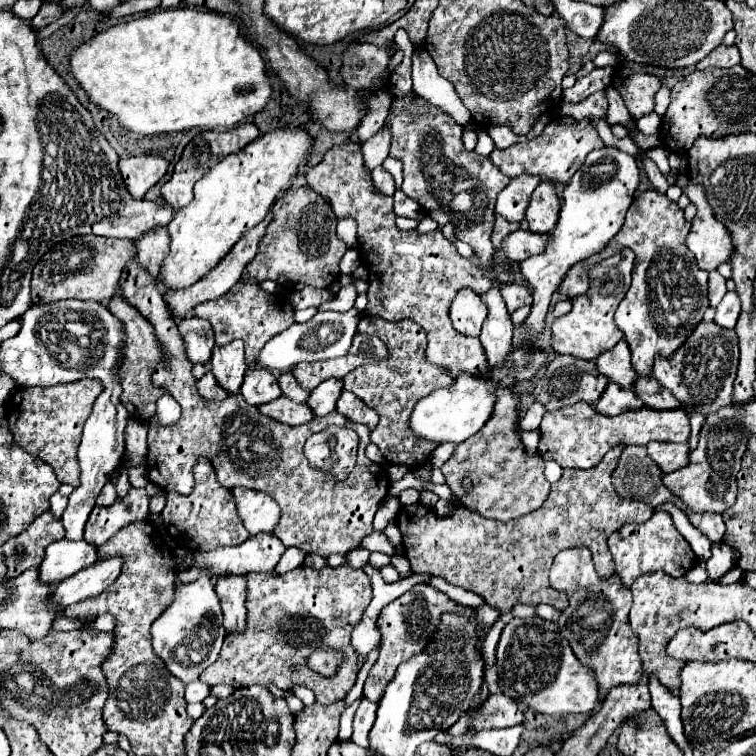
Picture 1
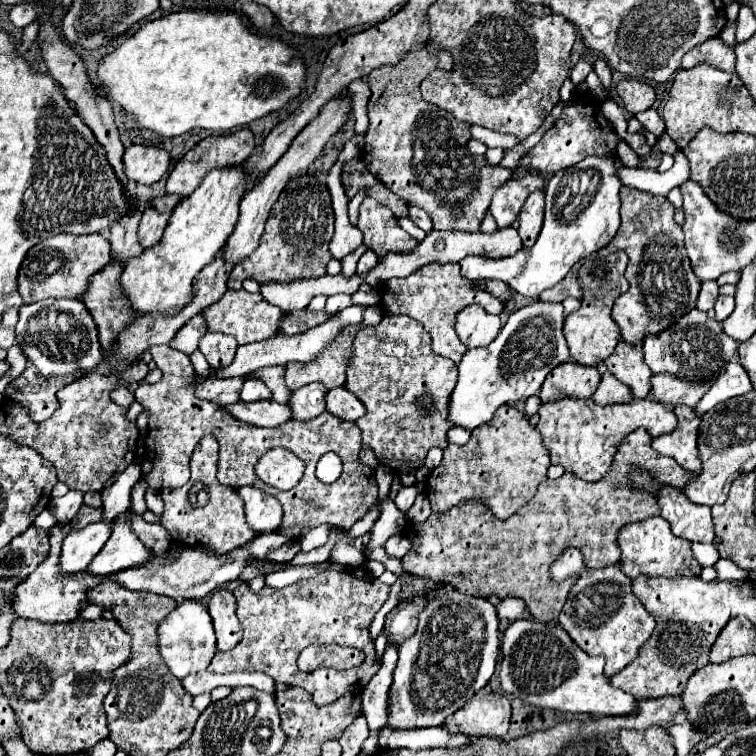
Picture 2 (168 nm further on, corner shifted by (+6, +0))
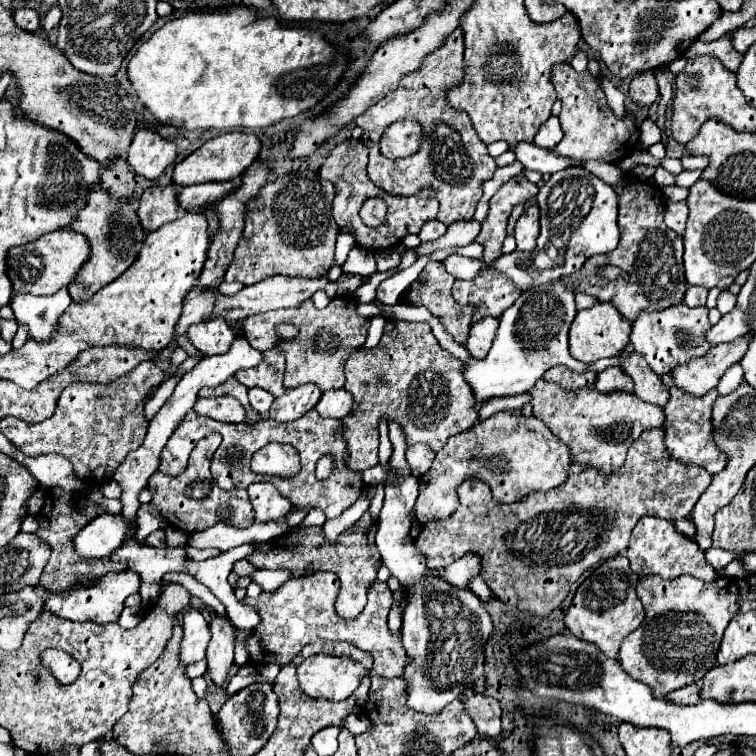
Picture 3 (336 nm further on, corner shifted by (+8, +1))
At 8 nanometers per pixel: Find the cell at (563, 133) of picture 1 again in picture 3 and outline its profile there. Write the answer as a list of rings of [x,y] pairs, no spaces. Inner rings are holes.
[[[564,62],[554,66],[552,70],[552,80],[554,88],[558,94],[558,100],[562,102],[562,112],[560,112],[560,126],[564,132],[564,138],[556,144],[552,150],[558,156],[566,156],[576,162],[584,160],[600,160],[600,162],[616,162],[624,158],[624,148],[626,154],[632,154],[634,144],[638,140],[638,128],[634,126],[632,118],[626,116],[626,120],[618,120],[614,112],[608,108],[604,92],[594,76],[588,72],[574,72],[574,68]]]

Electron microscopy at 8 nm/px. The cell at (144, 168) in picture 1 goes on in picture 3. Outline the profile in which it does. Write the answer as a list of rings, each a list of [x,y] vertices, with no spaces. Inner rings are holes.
[[[138,130],[128,150],[128,162],[138,176],[158,178],[176,158],[176,146],[150,130]]]

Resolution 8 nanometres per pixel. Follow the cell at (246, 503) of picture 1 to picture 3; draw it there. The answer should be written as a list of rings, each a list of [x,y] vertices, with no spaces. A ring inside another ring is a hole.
[[[258,482],[248,486],[248,496],[254,506],[256,522],[276,522],[290,512],[290,502],[278,494],[270,482]]]

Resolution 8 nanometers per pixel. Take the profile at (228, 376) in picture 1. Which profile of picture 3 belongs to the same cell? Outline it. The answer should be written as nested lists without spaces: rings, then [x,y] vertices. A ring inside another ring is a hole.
[[[214,318],[190,326],[188,338],[204,356],[212,356],[226,354],[230,350],[234,342],[234,332],[230,330],[230,326],[226,326],[224,318]]]

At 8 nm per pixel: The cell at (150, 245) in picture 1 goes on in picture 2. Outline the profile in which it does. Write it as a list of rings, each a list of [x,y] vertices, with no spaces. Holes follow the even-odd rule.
[[[146,207],[140,227],[138,227],[138,237],[144,249],[156,245],[166,229],[166,223],[170,219],[170,213],[158,213],[154,207]]]

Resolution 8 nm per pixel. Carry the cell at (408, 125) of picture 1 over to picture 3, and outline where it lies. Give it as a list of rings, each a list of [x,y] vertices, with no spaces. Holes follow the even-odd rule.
[[[454,30],[440,48],[430,52],[418,70],[402,76],[396,90],[386,94],[386,98],[378,100],[374,106],[370,106],[364,114],[356,118],[356,124],[364,130],[362,142],[370,148],[370,162],[368,162],[368,176],[370,180],[390,192],[390,194],[402,194],[402,196],[414,196],[422,192],[424,188],[432,190],[434,198],[440,202],[438,220],[446,226],[458,220],[472,220],[476,204],[482,196],[482,182],[486,182],[494,170],[498,168],[494,158],[488,154],[486,144],[478,138],[476,130],[472,128],[472,122],[466,114],[452,110],[444,96],[444,84],[458,84],[464,74],[462,64],[464,44],[462,44],[462,32]],[[402,118],[418,120],[422,126],[422,138],[420,148],[416,154],[408,158],[390,160],[384,158],[378,142],[384,134],[384,130]]]

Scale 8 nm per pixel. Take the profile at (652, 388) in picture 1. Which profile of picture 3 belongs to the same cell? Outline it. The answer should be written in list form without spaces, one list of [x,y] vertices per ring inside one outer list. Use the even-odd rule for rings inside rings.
[[[750,334],[746,338],[738,338],[730,344],[716,344],[712,346],[702,358],[690,360],[688,364],[682,364],[668,374],[662,376],[662,382],[666,388],[680,388],[690,396],[704,396],[712,388],[716,388],[718,380],[730,368],[732,364],[740,362],[746,346],[748,346]]]

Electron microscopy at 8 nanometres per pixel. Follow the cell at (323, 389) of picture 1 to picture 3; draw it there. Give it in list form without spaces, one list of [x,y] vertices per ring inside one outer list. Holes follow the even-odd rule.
[[[302,384],[294,390],[286,390],[284,396],[274,400],[268,416],[278,422],[294,422],[302,414],[312,410],[318,404],[320,396],[322,392],[314,384]]]

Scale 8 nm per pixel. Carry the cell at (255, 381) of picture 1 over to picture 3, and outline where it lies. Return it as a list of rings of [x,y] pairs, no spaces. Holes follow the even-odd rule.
[[[250,388],[248,390],[248,396],[250,396],[250,406],[260,414],[260,416],[266,416],[272,402],[274,402],[274,396],[266,390],[260,390],[260,388]]]

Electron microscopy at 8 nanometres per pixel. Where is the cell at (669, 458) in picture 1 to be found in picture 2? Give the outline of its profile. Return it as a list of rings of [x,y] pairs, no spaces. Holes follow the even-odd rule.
[[[674,407],[678,417],[678,425],[672,433],[660,435],[652,441],[652,447],[666,457],[672,457],[680,467],[688,471],[700,471],[700,453],[698,453],[698,425],[700,417],[696,415],[694,407]]]

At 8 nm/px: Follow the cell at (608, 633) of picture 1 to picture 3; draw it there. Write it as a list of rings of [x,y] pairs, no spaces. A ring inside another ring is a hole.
[[[624,554],[606,560],[578,586],[572,604],[564,616],[566,628],[576,638],[594,644],[608,658],[616,660],[624,638],[632,634],[644,620],[644,608],[636,596],[636,584],[638,584],[638,576],[630,570],[628,558]]]

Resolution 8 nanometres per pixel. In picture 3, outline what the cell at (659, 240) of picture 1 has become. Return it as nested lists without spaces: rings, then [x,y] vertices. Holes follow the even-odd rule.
[[[626,174],[624,180],[614,188],[618,194],[618,228],[620,228],[620,242],[616,250],[602,256],[592,256],[584,262],[584,266],[562,278],[560,282],[574,292],[590,294],[598,300],[614,304],[614,308],[626,318],[634,322],[640,312],[660,312],[668,306],[674,306],[684,300],[688,290],[684,278],[684,264],[682,264],[682,238],[664,224],[664,198],[660,188],[646,184],[632,174]],[[604,264],[612,264],[622,268],[628,274],[628,282],[616,280],[610,282],[606,278],[598,278],[596,270]]]

